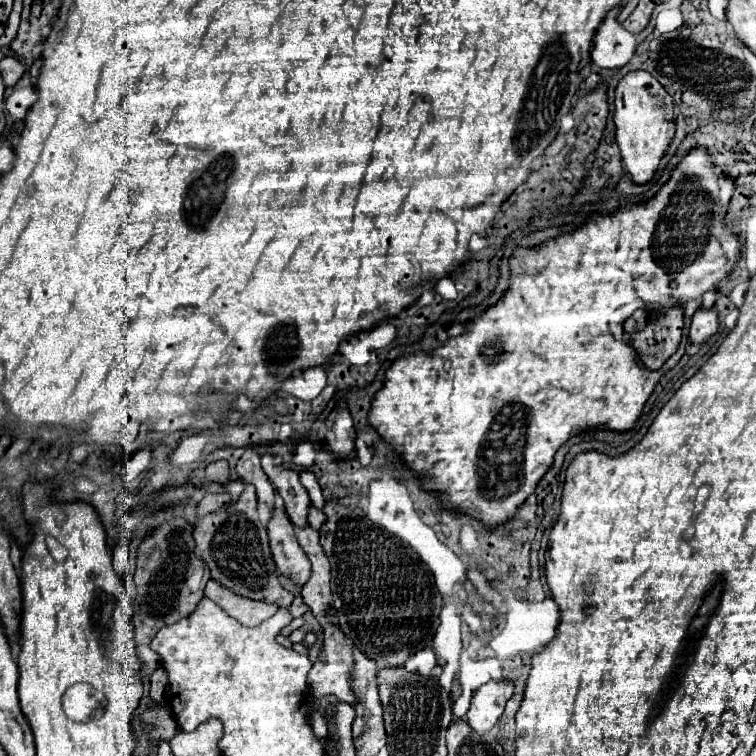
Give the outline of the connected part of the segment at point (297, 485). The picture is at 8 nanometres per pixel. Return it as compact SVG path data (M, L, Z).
M263 454L261 456L261 466L265 470L265 474L269 476L269 480L273 482L273 486L279 490L281 498L283 498L283 506L291 518L293 524L303 526L307 524L307 510L309 510L309 496L307 490L303 488L299 474L295 470L277 466L273 454Z

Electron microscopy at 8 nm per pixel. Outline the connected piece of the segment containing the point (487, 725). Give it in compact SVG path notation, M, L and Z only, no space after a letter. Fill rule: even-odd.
M509 680L483 684L471 698L467 722L477 734L487 734L503 714L505 702L513 696L513 684Z

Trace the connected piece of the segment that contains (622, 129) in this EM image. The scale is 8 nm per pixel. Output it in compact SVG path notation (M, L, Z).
M647 70L627 72L615 88L615 128L623 164L637 184L651 180L675 134L673 100L667 90Z

